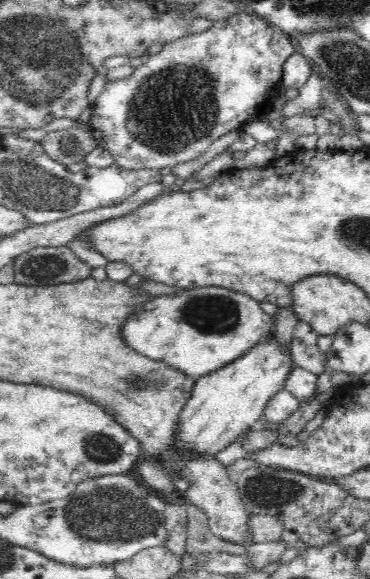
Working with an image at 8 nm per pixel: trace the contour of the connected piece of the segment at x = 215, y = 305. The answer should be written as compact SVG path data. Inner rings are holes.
M202 287L152 298L129 317L122 335L134 351L180 369L187 376L201 377L244 356L254 344L273 336L275 327L274 318L251 296L227 288Z

